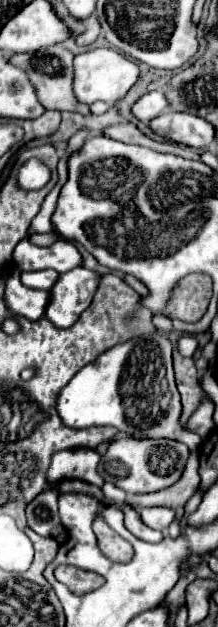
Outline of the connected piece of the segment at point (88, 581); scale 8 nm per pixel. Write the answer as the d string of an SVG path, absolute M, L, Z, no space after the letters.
M58 566L54 570L54 576L72 594L86 594L101 587L105 583L104 578L96 574L96 572L80 570L80 568L74 568L74 566Z

